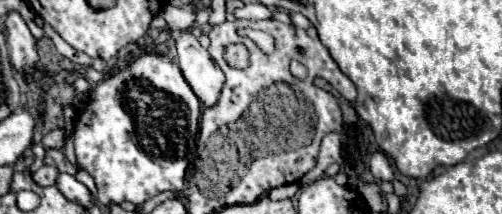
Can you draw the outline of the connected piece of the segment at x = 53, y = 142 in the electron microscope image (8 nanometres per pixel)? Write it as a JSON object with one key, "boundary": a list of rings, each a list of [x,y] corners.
{"boundary":[[[56,128],[56,130],[48,132],[48,134],[42,138],[42,144],[44,144],[46,148],[62,150],[62,148],[64,148],[64,130],[62,130],[62,128]]]}

